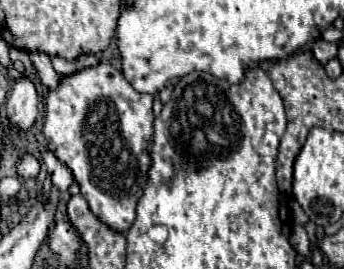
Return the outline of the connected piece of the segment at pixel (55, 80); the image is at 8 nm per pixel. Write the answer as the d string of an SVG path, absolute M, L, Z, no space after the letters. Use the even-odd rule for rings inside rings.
M32 52L30 58L32 58L32 62L36 64L36 68L38 68L38 72L40 72L40 82L42 82L42 86L48 88L48 90L56 90L58 84L60 84L60 80L62 80L64 76L58 74L58 72L52 68L48 56L44 56L42 52Z

